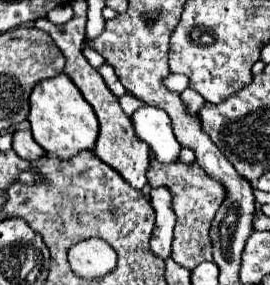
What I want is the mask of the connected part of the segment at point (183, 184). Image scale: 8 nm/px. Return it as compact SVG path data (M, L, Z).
M156 159L150 161L148 169L148 181L152 187L166 185L174 195L174 211L176 211L176 227L174 227L174 241L172 241L172 257L176 263L180 263L186 269L194 269L202 261L212 261L212 245L210 245L210 223L224 201L224 189L198 167L194 165L182 165L180 161L162 165Z

